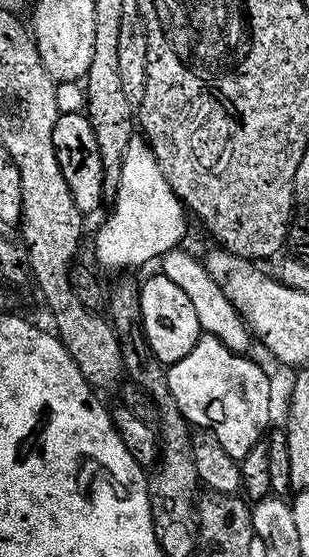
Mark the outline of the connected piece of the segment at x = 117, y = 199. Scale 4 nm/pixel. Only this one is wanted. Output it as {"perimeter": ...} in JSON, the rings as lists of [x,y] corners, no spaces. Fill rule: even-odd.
{"perimeter":[[[135,136],[127,144],[121,169],[121,183],[117,194],[111,200],[111,206],[113,211],[110,212],[109,219],[98,228],[97,235],[93,238],[93,254],[97,257],[99,265],[106,266],[109,270],[125,270],[128,266],[141,266],[144,262],[151,261],[153,257],[154,261],[158,256],[182,245],[181,237],[185,234],[185,214],[187,218],[186,207],[171,188],[171,184],[167,182],[167,176],[163,176],[144,137]]]}

